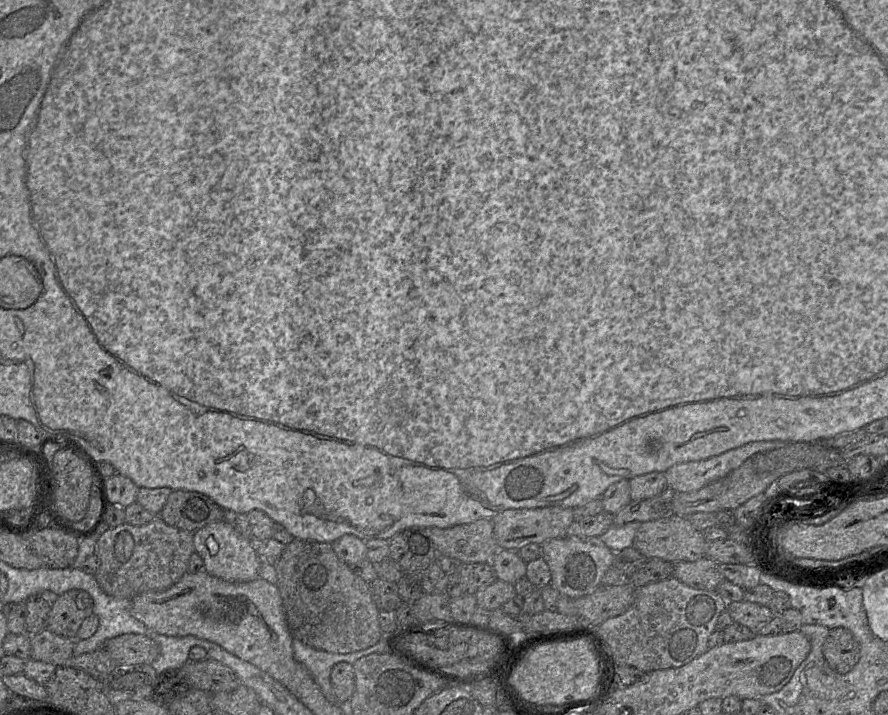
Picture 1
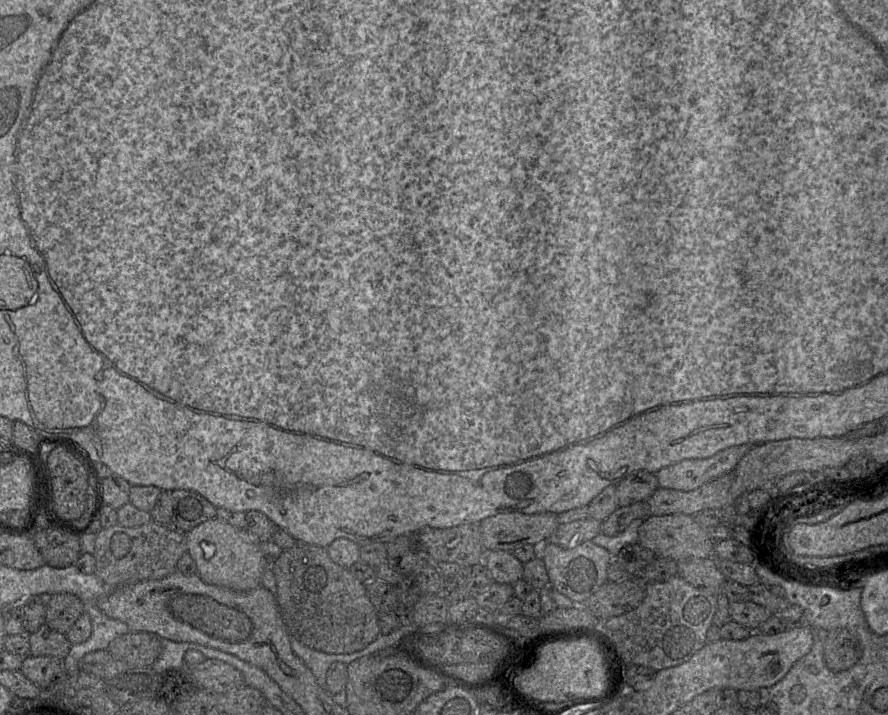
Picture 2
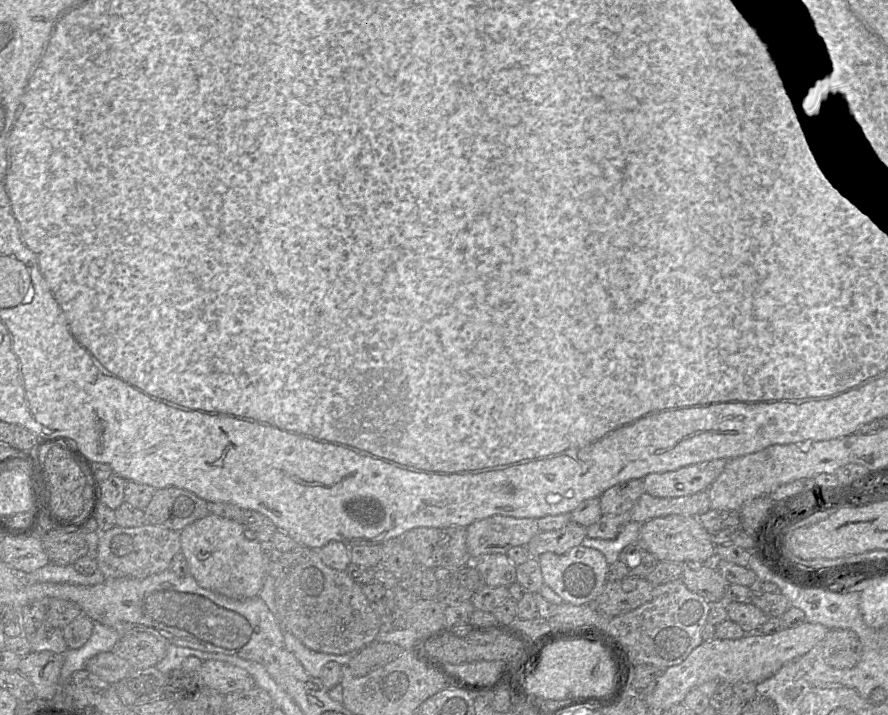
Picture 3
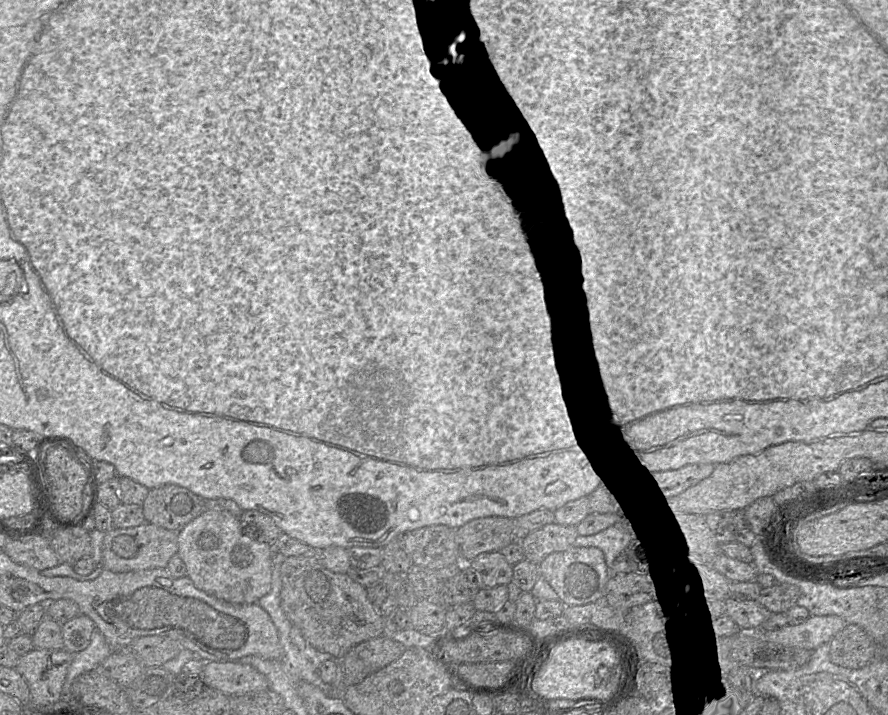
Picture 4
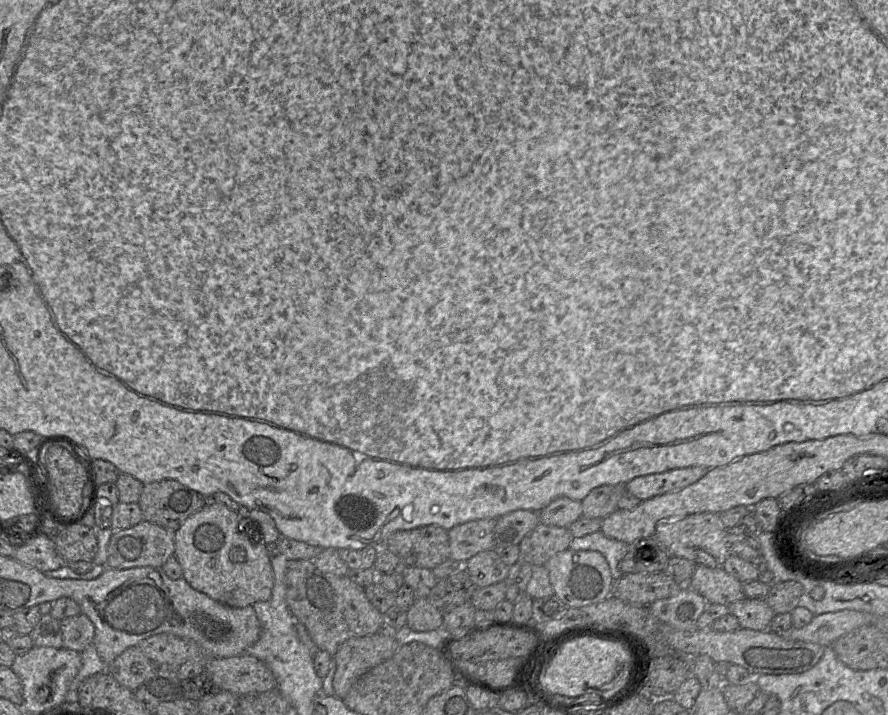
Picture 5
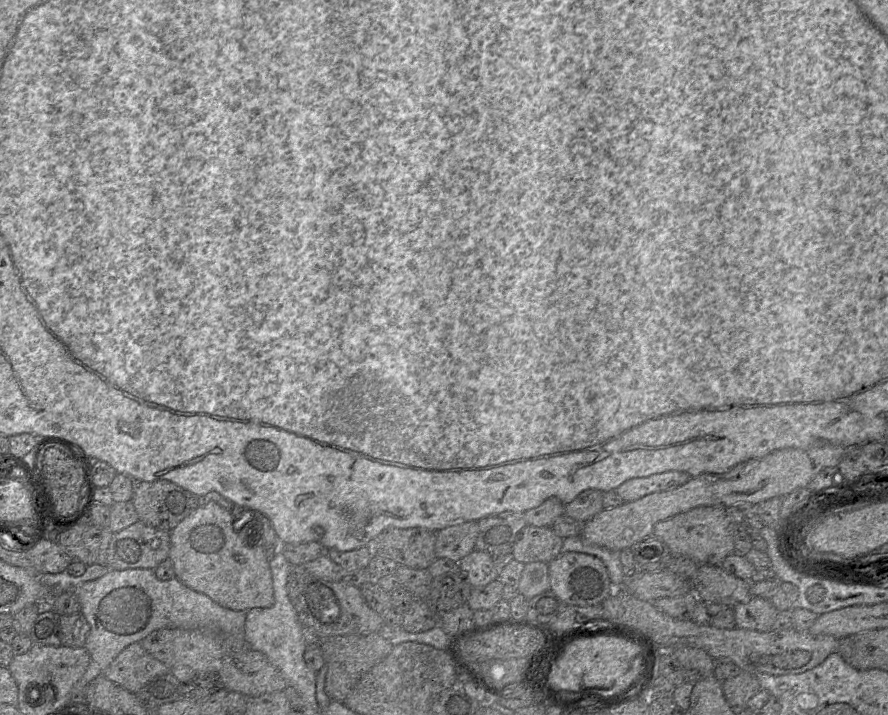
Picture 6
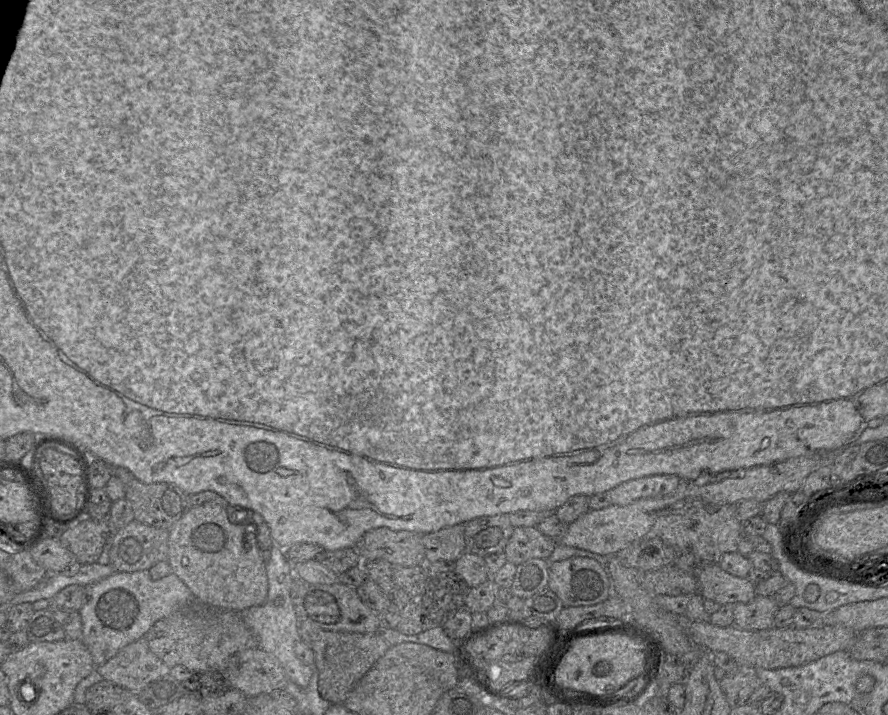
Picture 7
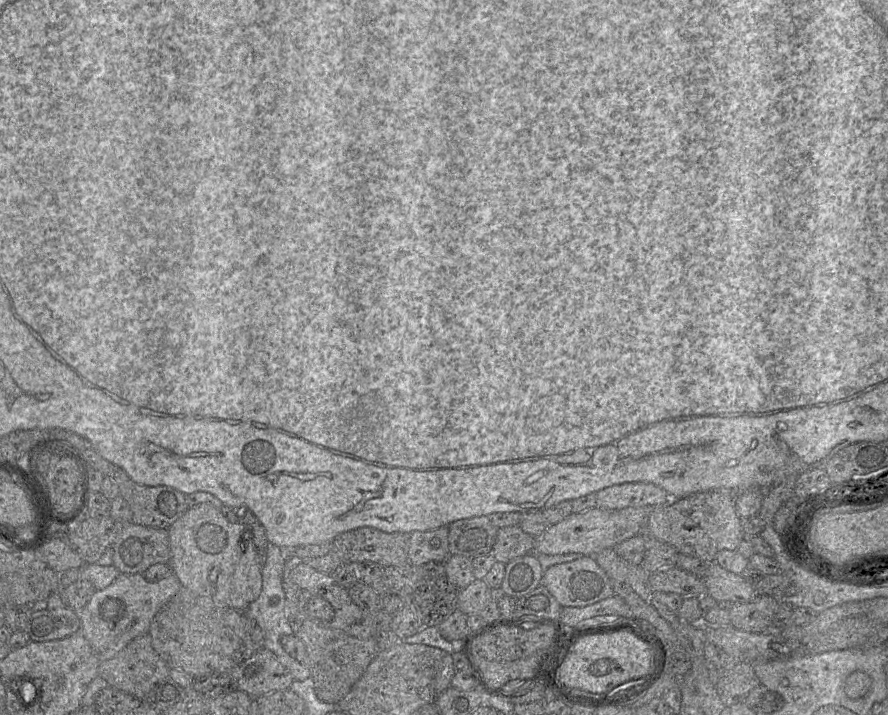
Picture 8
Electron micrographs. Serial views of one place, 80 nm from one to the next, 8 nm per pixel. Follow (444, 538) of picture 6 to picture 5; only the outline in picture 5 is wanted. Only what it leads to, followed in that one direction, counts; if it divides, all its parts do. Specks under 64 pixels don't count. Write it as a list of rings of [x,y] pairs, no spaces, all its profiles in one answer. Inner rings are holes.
[[[480,519],[448,530],[449,559],[465,563],[479,552],[494,548],[495,519]]]

